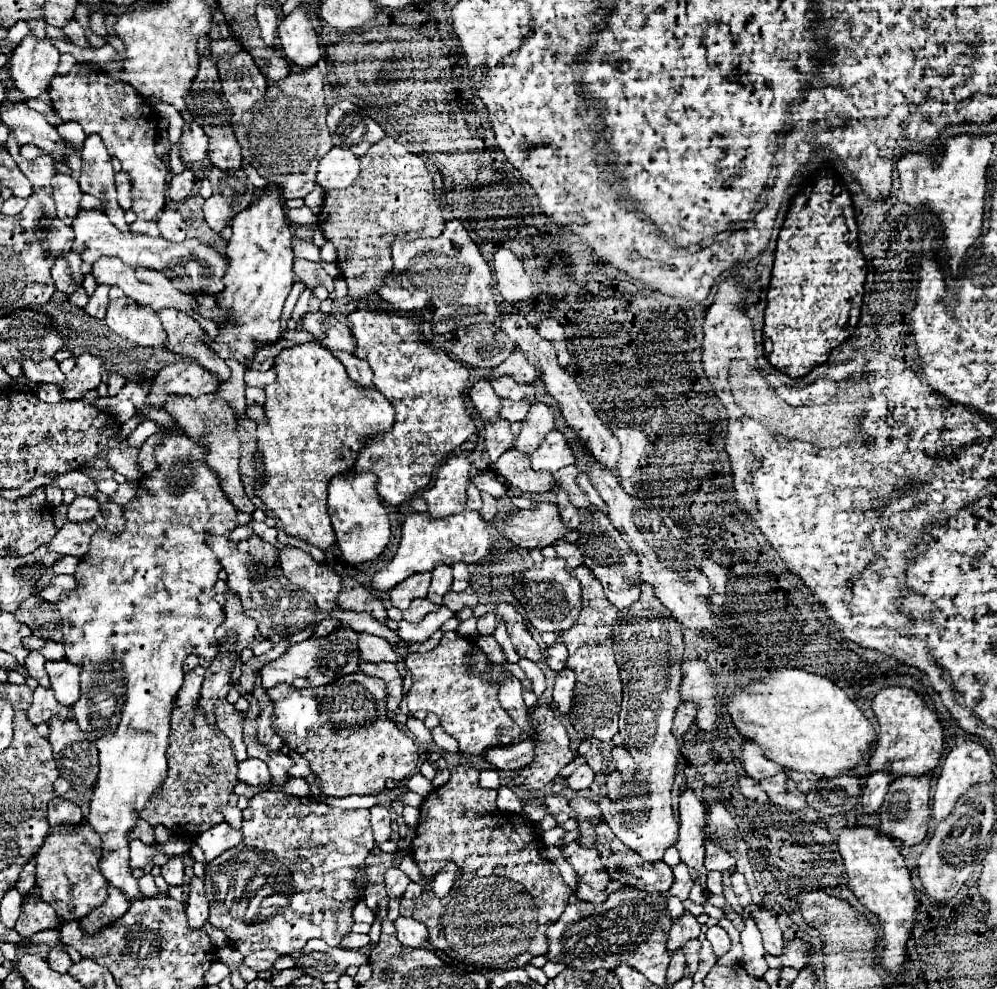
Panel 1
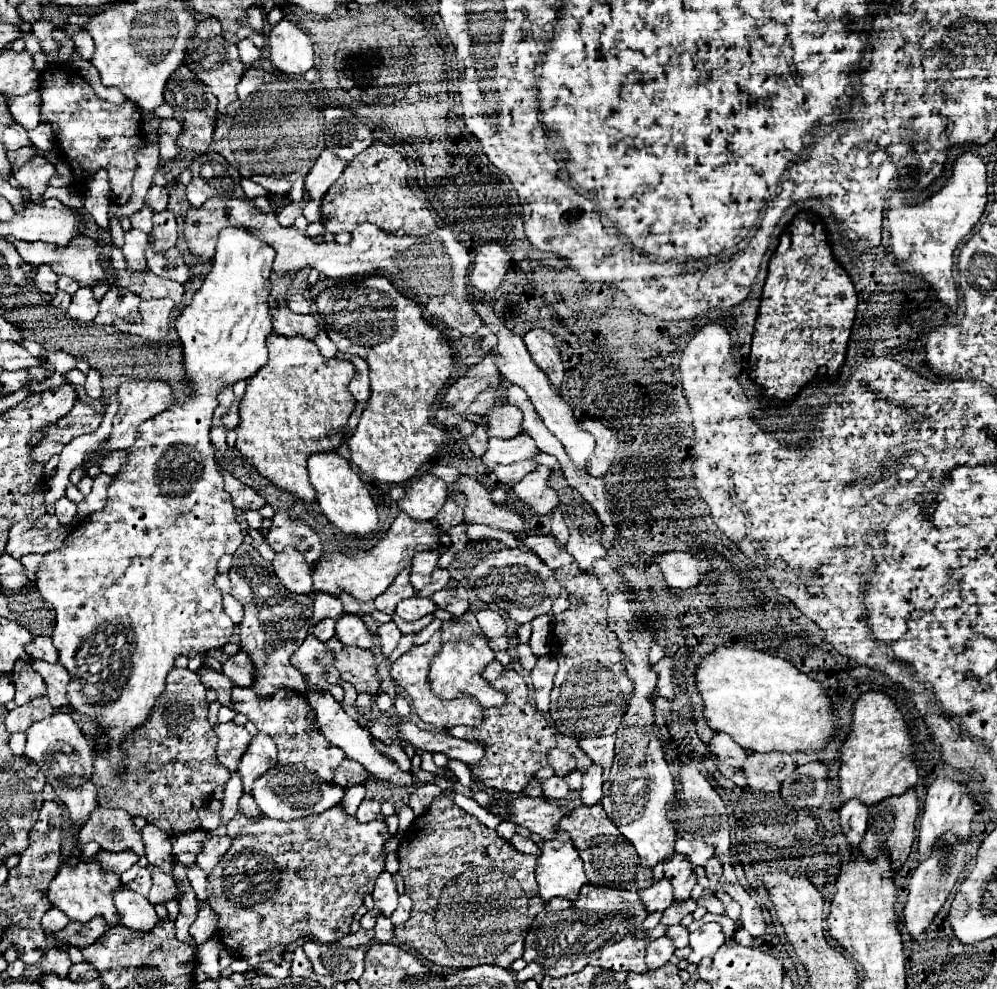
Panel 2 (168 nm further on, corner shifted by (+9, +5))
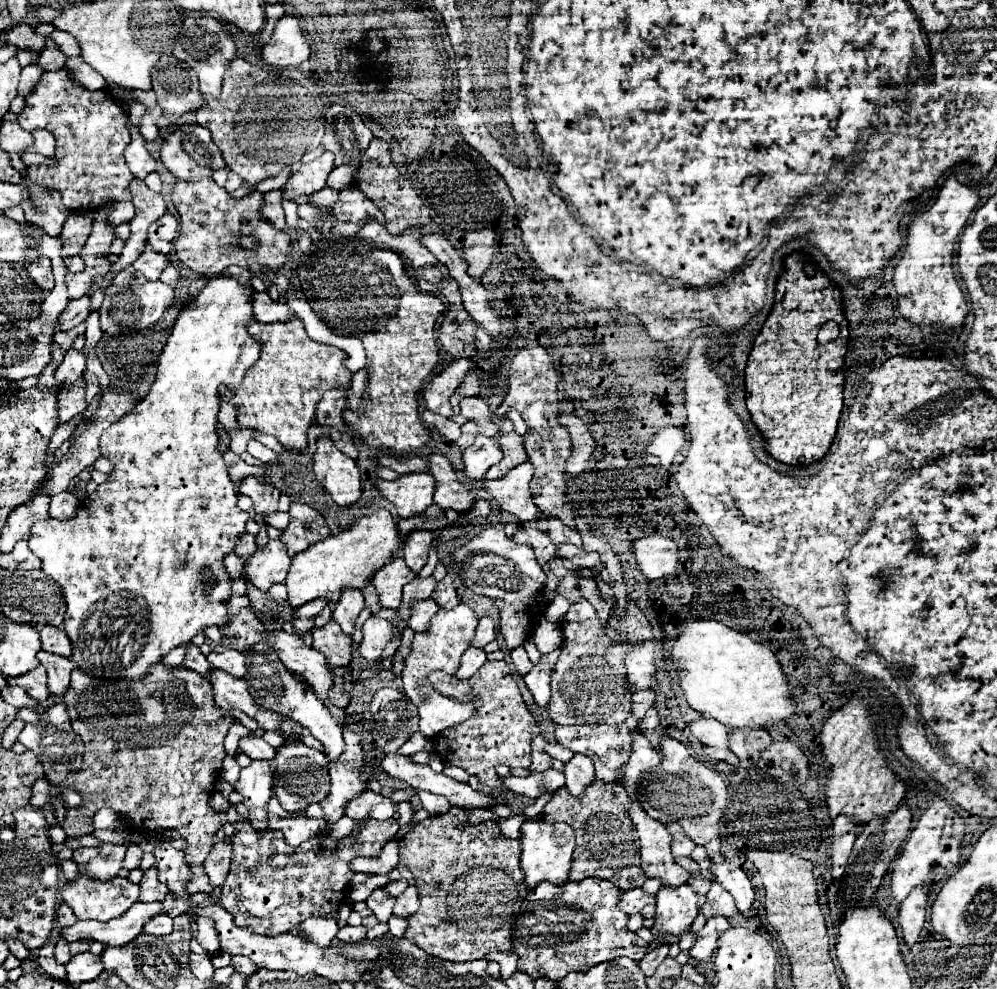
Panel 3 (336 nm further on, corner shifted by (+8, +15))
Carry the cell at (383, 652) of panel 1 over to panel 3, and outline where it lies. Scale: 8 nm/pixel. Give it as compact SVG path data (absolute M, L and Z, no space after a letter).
M345 588L343 594L341 594L341 600L335 604L335 610L333 610L333 620L341 626L341 630L345 634L353 634L353 626L355 626L355 620L359 616L359 612L363 610L363 594L361 590L355 592L353 588Z

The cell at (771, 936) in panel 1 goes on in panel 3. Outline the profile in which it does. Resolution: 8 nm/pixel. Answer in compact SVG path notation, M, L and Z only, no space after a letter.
M721 862L721 864L713 864L711 866L713 878L717 884L721 884L733 898L735 898L735 906L739 912L747 912L753 904L753 886L747 878L747 874L741 868L731 866L729 862Z

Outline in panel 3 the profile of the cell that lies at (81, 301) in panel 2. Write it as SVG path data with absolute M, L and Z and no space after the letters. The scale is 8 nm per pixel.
M81 296L77 300L71 300L67 304L65 312L59 316L55 332L59 332L59 330L71 330L77 324L85 322L87 316L89 316L89 300L91 300L91 296Z

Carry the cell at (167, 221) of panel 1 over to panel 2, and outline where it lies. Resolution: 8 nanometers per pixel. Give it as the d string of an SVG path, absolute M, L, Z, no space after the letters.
M162 210L162 212L156 212L152 220L154 220L154 228L152 228L150 240L156 244L158 250L172 248L178 238L176 216L170 210Z

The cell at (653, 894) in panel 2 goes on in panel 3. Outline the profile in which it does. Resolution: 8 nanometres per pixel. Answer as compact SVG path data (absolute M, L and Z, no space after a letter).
M641 888L627 890L627 892L623 892L623 896L619 896L619 908L625 914L637 914L647 904L655 904L655 896L645 894Z

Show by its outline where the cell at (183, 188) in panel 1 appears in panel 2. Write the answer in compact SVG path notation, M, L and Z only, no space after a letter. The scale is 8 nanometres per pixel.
M152 186L148 190L146 196L146 204L154 210L154 212L162 212L168 204L168 188L166 186Z

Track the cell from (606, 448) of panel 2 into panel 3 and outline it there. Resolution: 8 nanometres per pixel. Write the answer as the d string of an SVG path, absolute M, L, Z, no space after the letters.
M561 414L559 426L565 426L567 432L571 434L571 456L567 458L565 474L579 476L595 450L595 440L589 432L589 426L583 424L583 420L573 414Z

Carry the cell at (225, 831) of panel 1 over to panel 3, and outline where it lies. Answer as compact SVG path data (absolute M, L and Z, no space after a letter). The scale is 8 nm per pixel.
M217 842L209 856L205 858L205 872L209 876L211 886L223 886L227 872L231 868L231 844L227 842Z

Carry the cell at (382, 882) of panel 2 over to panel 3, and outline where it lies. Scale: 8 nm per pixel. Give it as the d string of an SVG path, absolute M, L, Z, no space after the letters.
M377 888L377 890L369 896L369 900L367 900L369 910L375 914L375 918L377 918L379 922L387 922L387 920L389 920L391 910L393 910L393 904L395 904L395 898L389 896L389 894L385 892L385 888Z

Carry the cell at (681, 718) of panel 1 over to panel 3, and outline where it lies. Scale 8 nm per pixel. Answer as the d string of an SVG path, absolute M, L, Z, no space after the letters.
M643 690L643 692L635 692L633 694L633 706L635 708L631 708L631 712L635 714L635 716L645 716L645 712L647 712L647 708L655 702L655 700L651 700L651 690Z

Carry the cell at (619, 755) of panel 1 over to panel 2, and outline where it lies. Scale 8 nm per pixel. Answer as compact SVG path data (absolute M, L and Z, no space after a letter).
M600 736L600 738L582 738L580 748L592 758L592 762L604 768L604 778L610 774L610 766L614 760L614 736Z

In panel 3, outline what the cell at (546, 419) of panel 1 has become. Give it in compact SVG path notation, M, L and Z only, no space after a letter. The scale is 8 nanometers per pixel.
M479 396L463 398L463 400L459 402L459 408L461 408L461 414L463 414L467 420L471 420L471 422L475 422L475 424L479 426L479 430L481 430L483 436L495 436L497 424L493 424L493 422L489 420L491 410L489 410L489 406L485 404L483 398L479 398Z

